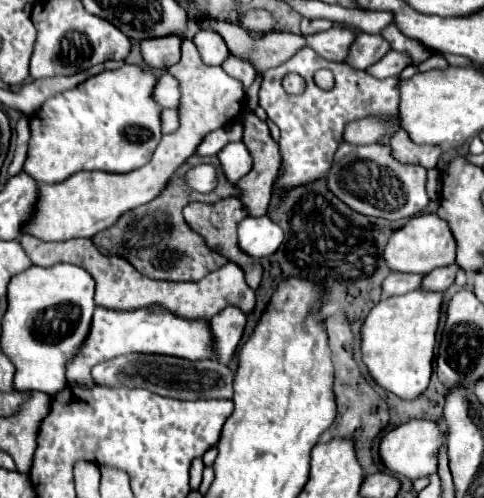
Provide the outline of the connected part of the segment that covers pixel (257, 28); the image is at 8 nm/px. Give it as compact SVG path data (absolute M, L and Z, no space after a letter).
M249 10L243 18L243 28L253 32L253 34L259 34L259 32L269 32L273 28L275 20L271 18L269 12L265 10Z

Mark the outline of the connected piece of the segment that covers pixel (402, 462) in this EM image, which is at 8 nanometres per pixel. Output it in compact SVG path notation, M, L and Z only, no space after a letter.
M411 420L383 436L379 454L381 454L381 460L389 472L403 474L411 480L417 480L417 478L431 476L437 472L437 454L439 454L439 448L445 444L445 440L447 440L447 432L441 430L435 422Z

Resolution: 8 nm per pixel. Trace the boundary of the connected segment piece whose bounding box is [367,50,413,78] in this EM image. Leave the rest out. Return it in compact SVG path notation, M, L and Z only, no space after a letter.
M391 50L387 56L383 56L383 60L373 64L367 72L371 72L371 76L375 76L375 78L389 78L389 76L399 76L403 72L403 68L407 68L411 64L413 64L413 60L409 54Z

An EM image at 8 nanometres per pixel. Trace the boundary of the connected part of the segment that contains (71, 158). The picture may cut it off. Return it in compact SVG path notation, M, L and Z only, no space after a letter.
M125 64L117 72L91 76L73 90L49 98L29 120L31 140L23 172L39 184L63 182L81 170L131 172L151 160L161 140L161 106L153 100L157 76L149 68Z

